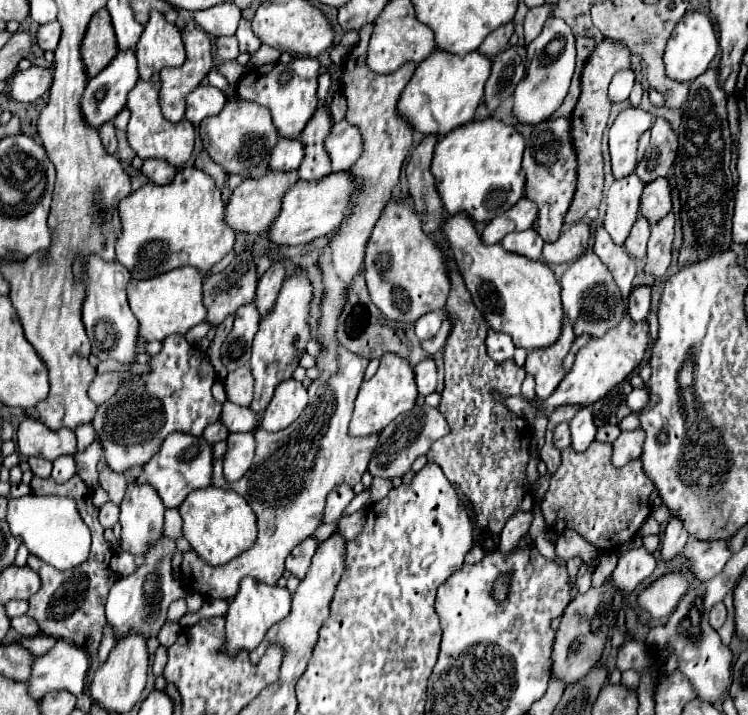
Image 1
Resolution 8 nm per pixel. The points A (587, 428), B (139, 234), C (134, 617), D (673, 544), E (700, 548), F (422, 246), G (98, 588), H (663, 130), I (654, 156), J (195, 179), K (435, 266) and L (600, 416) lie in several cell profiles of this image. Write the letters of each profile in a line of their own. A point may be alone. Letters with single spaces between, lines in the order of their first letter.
A
B J
C
D
E
F K
G
H I
L

